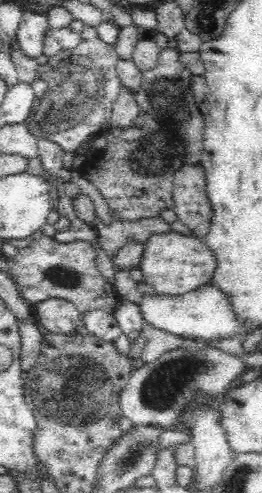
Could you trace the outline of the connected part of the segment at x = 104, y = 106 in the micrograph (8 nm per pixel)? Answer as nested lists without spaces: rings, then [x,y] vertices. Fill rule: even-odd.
[[[85,25],[81,42],[73,49],[60,49],[46,64],[39,65],[38,78],[32,82],[35,104],[23,125],[38,141],[48,140],[66,152],[87,145],[107,128],[112,107],[119,97],[121,80],[117,73],[119,58],[112,45],[100,41],[97,30]]]

